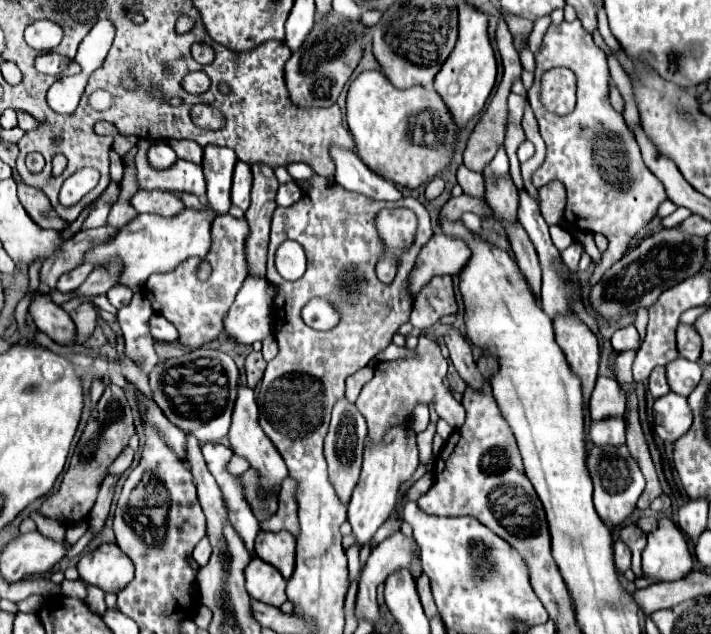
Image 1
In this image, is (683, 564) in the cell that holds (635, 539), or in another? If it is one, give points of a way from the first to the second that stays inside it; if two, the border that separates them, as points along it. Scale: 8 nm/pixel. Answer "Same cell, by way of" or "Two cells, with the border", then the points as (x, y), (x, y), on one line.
Two cells, with the border (645, 577), (644, 570), (642, 569), (641, 556), (647, 545), (647, 534)

